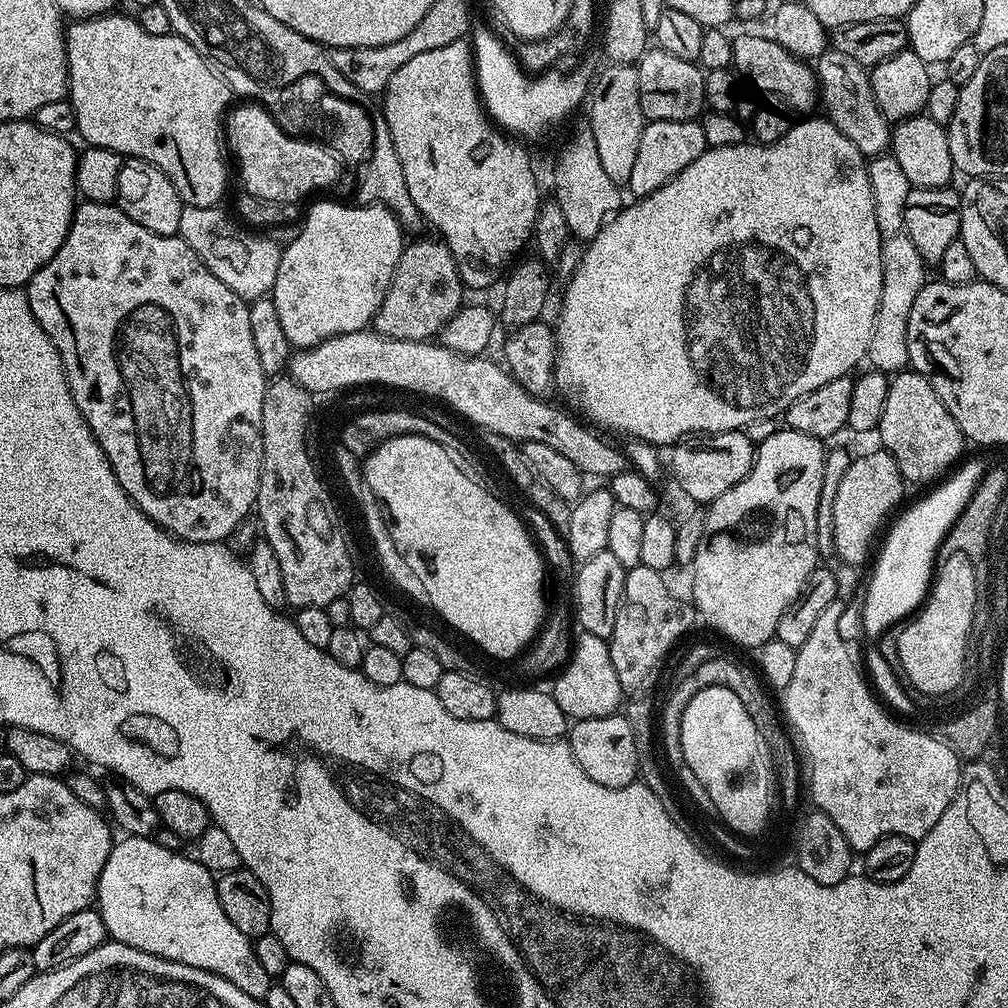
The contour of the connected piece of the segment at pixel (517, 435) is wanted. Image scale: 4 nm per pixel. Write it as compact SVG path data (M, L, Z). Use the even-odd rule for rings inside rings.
M361 330L359 332L347 332L346 334L338 334L337 336L331 336L323 340L321 344L316 344L312 348L301 348L293 351L290 361L290 379L295 384L301 384L309 394L317 394L316 392L336 392L339 388L343 390L356 390L361 386L386 386L382 384L389 384L392 388L405 388L408 392L421 392L424 396L433 396L436 400L445 400L454 411L460 416L465 416L472 424L477 424L480 428L485 428L488 432L493 432L496 436L505 436L506 439L512 440L508 442L523 442L529 440L530 442L546 442L546 446L552 447L554 450L558 450L563 454L565 458L570 458L570 462L574 462L574 466L578 466L578 470L583 472L585 477L592 478L592 476L605 476L605 478L611 478L629 471L630 461L625 454L625 451L620 448L615 448L612 444L607 444L603 440L599 431L593 430L583 419L575 420L568 412L563 412L560 408L555 408L552 404L547 404L547 399L539 396L532 395L531 392L525 390L515 378L512 377L512 373L508 371L507 367L503 363L497 362L495 364L492 360L487 360L487 355L481 354L479 356L460 356L456 352L452 352L450 349L445 348L443 343L440 342L425 342L423 340L395 340L394 338L386 338L380 336L375 330Z

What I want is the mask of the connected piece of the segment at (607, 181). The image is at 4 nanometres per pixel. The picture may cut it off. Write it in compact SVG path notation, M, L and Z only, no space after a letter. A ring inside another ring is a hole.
M586 118L572 128L572 133L564 140L560 153L556 156L556 192L554 199L562 206L569 233L580 242L587 242L596 237L601 228L620 211L621 189L602 170L598 158L598 146L594 143L594 130Z

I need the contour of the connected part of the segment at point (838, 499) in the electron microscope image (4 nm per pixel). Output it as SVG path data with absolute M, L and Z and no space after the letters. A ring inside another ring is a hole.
M877 450L868 452L865 456L857 455L850 470L842 474L842 483L834 497L835 555L841 556L848 564L862 563L872 548L872 539L884 520L884 512L890 511L899 502L904 488L906 489L906 481L898 470L898 462L894 462L889 452Z

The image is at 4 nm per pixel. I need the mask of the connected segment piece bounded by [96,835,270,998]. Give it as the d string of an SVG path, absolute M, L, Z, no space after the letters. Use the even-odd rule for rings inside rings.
M125 835L120 839L113 843L96 887L98 911L102 922L106 922L109 937L115 943L137 948L146 954L213 972L234 982L238 990L263 998L268 993L270 977L256 957L253 941L242 934L242 930L238 930L238 926L234 926L230 918L226 918L226 910L222 910L218 902L215 883L207 880L207 875L200 876L200 861L191 855L183 856L172 848L163 848L156 838Z

